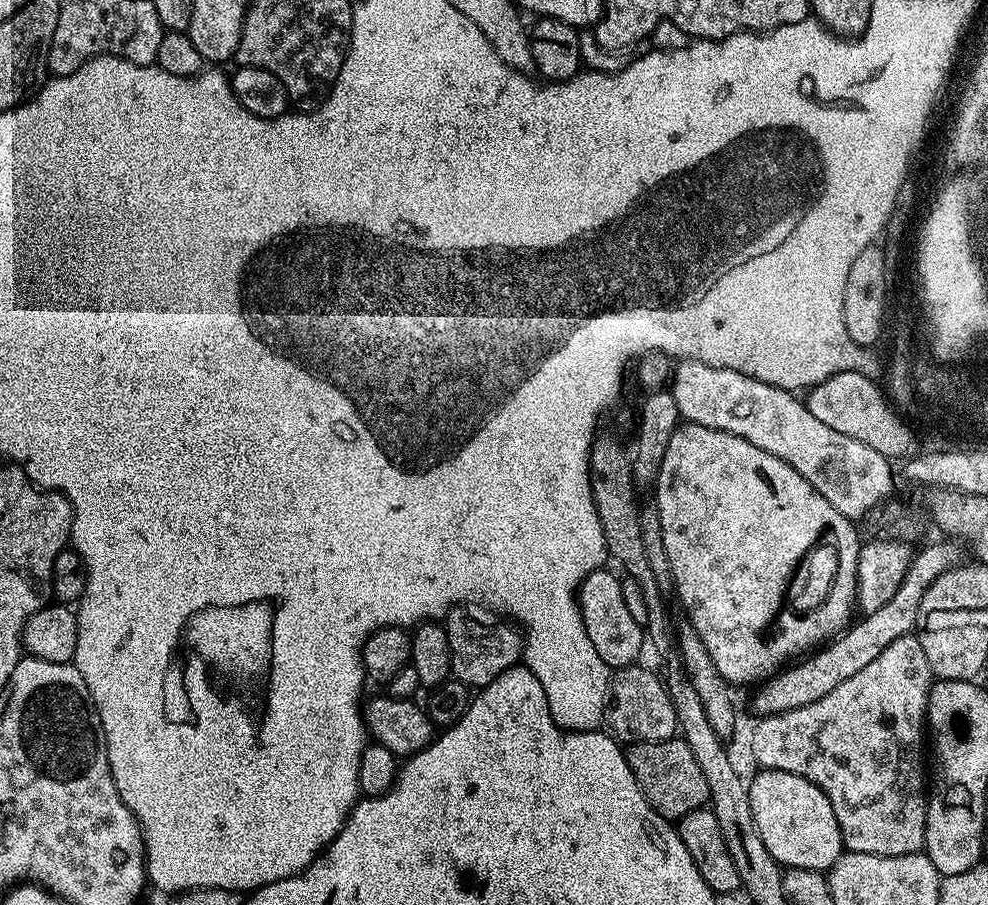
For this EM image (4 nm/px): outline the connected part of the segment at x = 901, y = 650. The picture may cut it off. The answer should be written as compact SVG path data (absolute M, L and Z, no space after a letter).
M909 634L902 638L894 638L894 642L890 642L890 646L886 646L886 650L882 650L882 654L878 654L878 658L874 658L874 662L869 662L862 670L858 670L858 674L854 674L854 678L846 678L846 682L842 682L842 686L838 686L835 690L830 690L830 694L826 694L826 698L818 698L818 702L810 702L810 706L802 706L798 710L790 710L783 712L777 716L765 716L757 719L755 722L756 729L752 732L752 756L760 763L761 769L769 768L770 770L782 770L790 774L798 774L802 778L809 780L814 786L818 786L826 794L826 798L830 798L830 806L834 806L834 818L838 818L838 826L842 830L842 838L844 839L844 847L847 851L857 852L858 854L878 854L879 856L901 856L902 854L914 854L915 852L924 851L924 839L926 838L926 806L928 805L928 792L926 784L924 788L924 748L926 752L926 717L928 714L928 695L932 689L934 677L932 675L932 667L930 662L926 662L926 650L922 650L922 642L919 635Z

